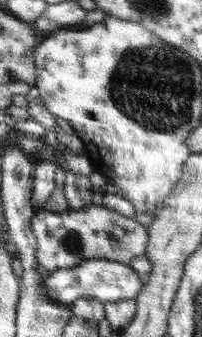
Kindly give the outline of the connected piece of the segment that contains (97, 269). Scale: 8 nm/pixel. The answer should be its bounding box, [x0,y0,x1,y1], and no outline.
[42,259,144,305]

